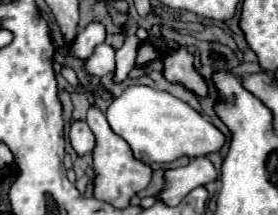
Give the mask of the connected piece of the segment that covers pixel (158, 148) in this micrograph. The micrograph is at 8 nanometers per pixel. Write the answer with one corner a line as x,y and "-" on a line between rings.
130,85
106,109
110,129
120,135
142,163
170,163
178,157
200,157
218,151
226,137
184,101
148,85

